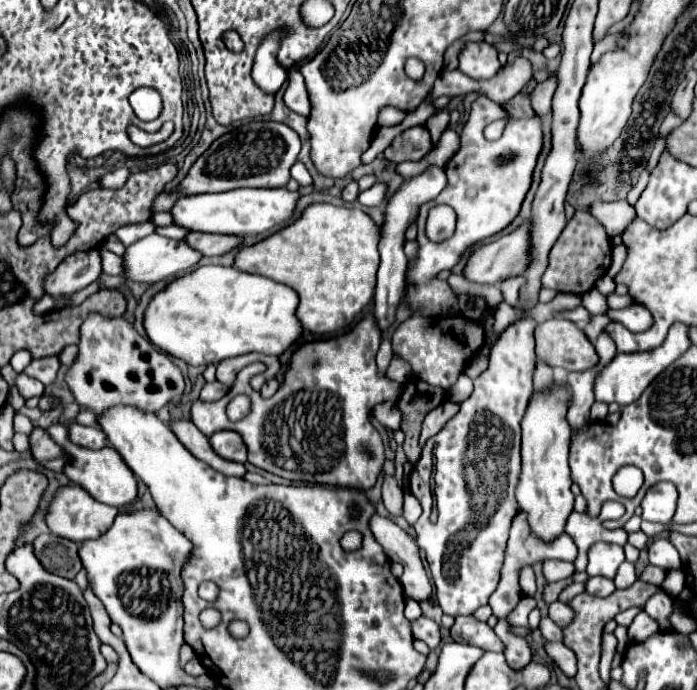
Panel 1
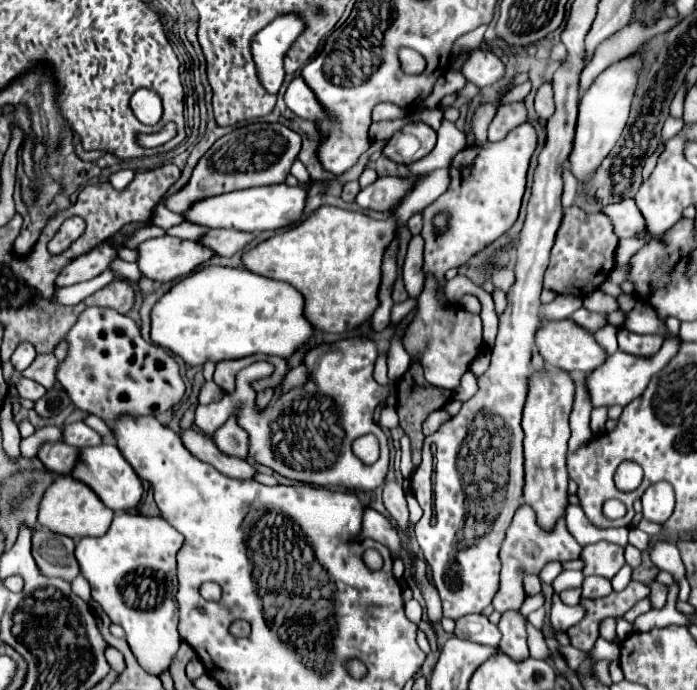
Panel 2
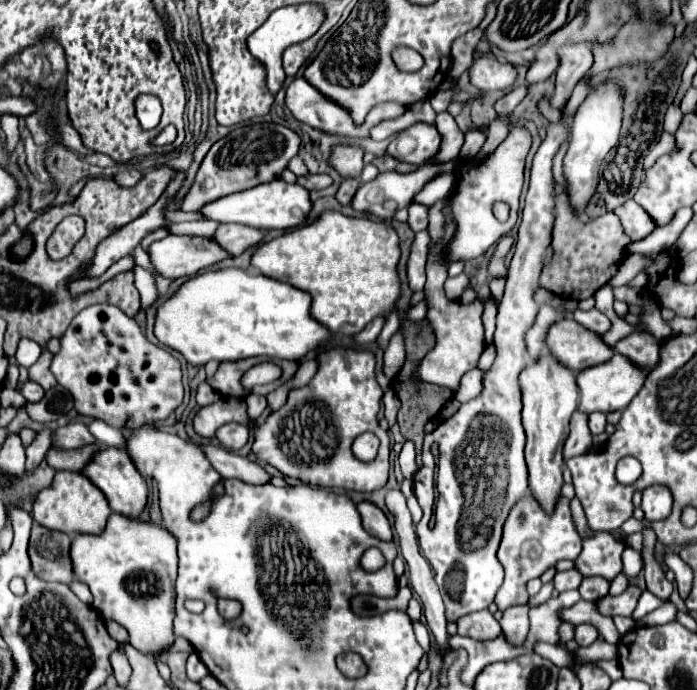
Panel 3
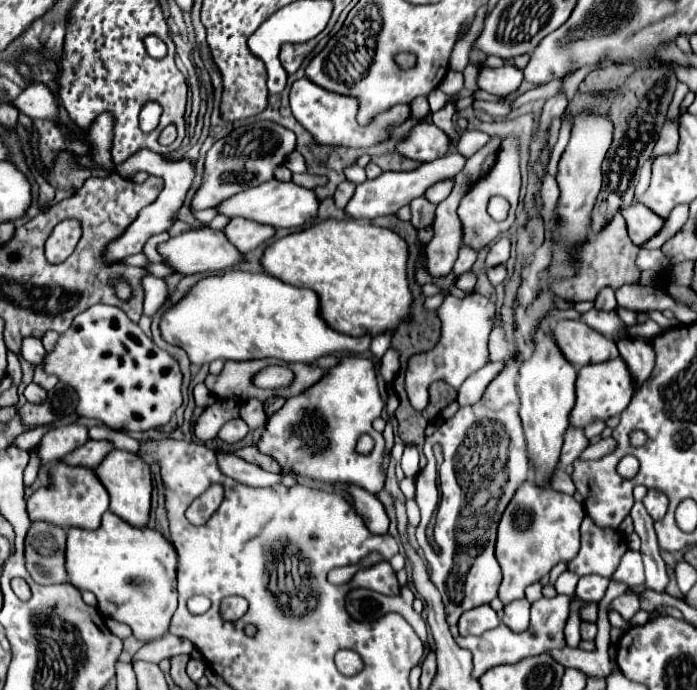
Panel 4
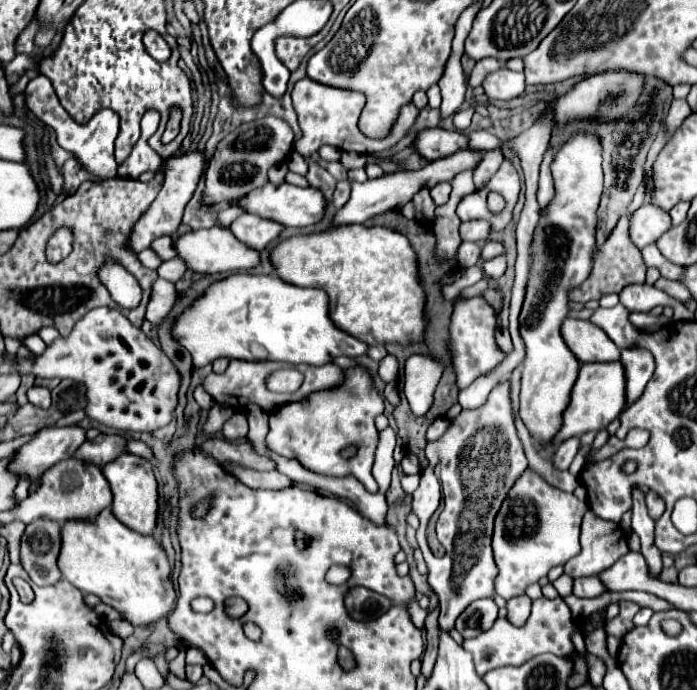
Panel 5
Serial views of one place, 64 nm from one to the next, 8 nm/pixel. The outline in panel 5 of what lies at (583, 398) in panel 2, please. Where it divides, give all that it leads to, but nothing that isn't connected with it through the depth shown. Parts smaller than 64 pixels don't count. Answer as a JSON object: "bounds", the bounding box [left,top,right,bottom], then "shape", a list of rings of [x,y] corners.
{"bounds":[550,438,578,470],"shape":[[[570,438],[570,440],[564,440],[564,444],[560,444],[554,450],[550,460],[552,460],[556,470],[568,470],[568,466],[572,464],[576,452],[578,452],[578,438]]]}

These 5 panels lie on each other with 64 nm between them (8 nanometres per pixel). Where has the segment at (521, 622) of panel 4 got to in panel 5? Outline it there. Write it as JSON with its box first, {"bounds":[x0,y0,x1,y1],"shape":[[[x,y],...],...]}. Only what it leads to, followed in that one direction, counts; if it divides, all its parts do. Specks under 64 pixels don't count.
{"bounds":[506,594,532,626],"shape":[[[526,594],[508,600],[508,604],[506,604],[506,608],[508,608],[508,620],[512,624],[516,624],[516,626],[522,626],[528,620],[528,616],[530,616],[530,602],[532,600]]]}

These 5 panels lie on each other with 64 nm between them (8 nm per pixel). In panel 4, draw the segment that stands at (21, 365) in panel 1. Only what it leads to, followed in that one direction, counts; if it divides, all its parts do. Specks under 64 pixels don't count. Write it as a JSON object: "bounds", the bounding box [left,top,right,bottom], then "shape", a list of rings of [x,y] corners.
{"bounds":[20,338,44,364],"shape":[[[24,338],[24,340],[22,340],[22,350],[20,350],[20,354],[22,354],[28,362],[40,364],[40,360],[42,360],[42,356],[44,356],[42,340],[36,340],[36,338]]]}

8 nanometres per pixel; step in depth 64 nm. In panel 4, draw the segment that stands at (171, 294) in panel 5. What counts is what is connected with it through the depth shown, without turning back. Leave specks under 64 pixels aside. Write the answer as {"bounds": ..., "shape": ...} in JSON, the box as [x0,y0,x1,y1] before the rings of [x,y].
{"bounds":[142,276,168,318],"shape":[[[146,276],[142,284],[144,284],[144,292],[146,292],[144,314],[148,318],[152,318],[168,300],[168,284],[166,284],[166,280],[160,280],[156,276]]]}

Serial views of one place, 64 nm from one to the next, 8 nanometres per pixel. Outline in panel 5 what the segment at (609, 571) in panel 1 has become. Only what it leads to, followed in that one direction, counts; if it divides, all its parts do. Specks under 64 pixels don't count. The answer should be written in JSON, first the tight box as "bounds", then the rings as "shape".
{"bounds":[564,510,630,578],"shape":[[[592,510],[584,514],[580,542],[582,552],[564,564],[570,578],[596,576],[630,550],[626,532],[610,520],[600,520]]]}

